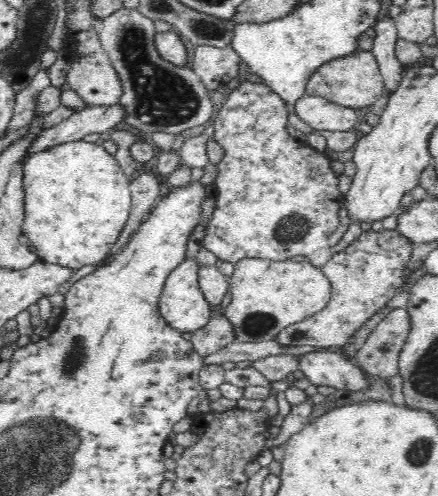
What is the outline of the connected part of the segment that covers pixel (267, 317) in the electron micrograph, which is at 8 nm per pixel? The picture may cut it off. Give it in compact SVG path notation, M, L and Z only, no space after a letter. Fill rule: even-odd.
M244 257L234 264L229 276L230 296L220 313L231 324L235 340L264 342L272 340L281 328L320 312L329 299L329 282L322 271L308 261L275 261Z

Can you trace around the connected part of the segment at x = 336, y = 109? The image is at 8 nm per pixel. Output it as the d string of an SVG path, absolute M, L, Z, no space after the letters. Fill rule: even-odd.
M304 94L293 104L296 116L316 130L354 130L358 122L355 109L334 104L324 97Z

